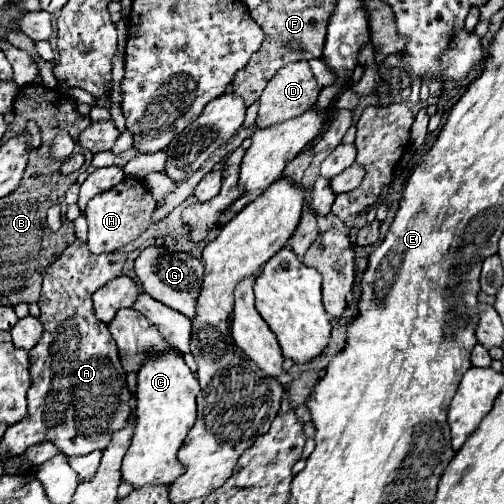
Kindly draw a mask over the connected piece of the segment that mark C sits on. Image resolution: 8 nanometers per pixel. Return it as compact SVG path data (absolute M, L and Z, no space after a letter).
M171 350L159 354L143 364L137 374L137 426L131 446L123 458L123 482L131 484L133 488L143 488L145 484L171 486L173 480L185 472L177 460L177 452L195 424L197 392L199 382L195 374L185 366L179 352Z

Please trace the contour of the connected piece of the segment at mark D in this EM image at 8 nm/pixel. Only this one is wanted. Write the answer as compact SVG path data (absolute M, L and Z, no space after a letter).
M299 60L299 62L287 64L285 68L281 68L277 72L277 76L273 76L273 80L269 80L267 88L261 94L257 126L267 128L267 126L273 126L273 124L279 124L283 120L289 120L289 118L295 118L295 116L303 114L305 110L309 110L317 102L319 92L321 92L321 88L317 86L317 80L311 72L309 62Z

